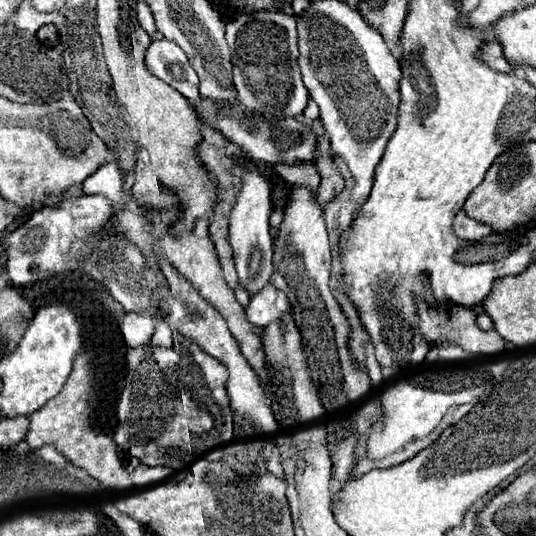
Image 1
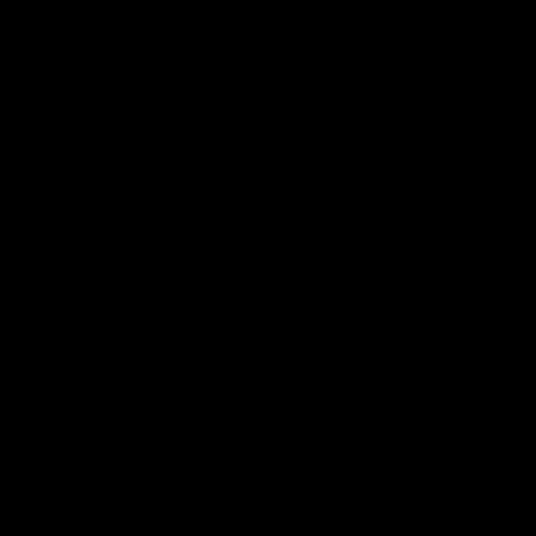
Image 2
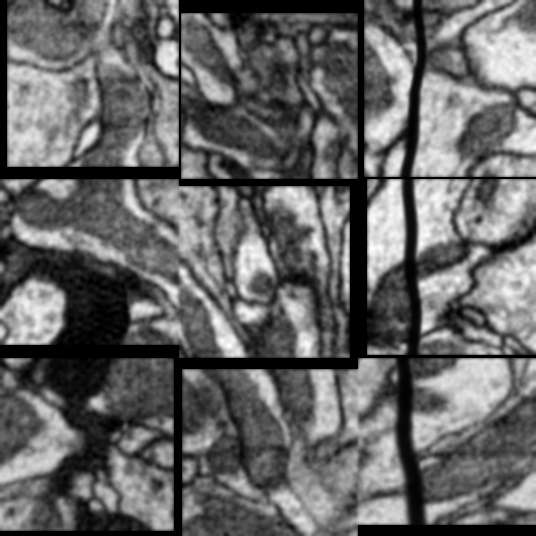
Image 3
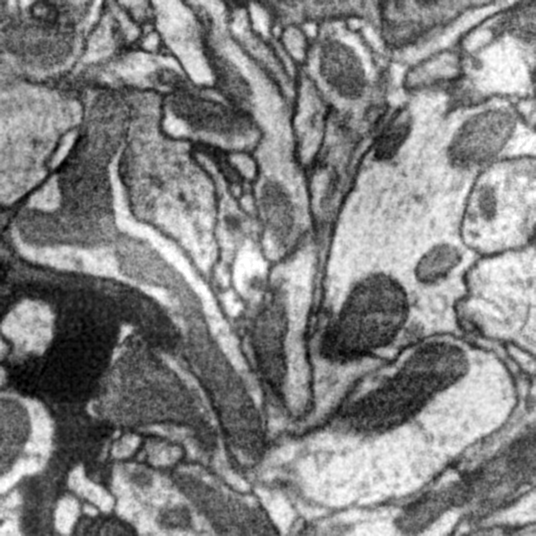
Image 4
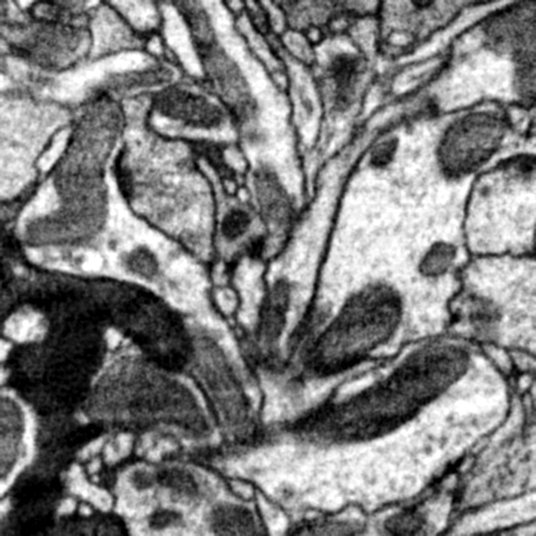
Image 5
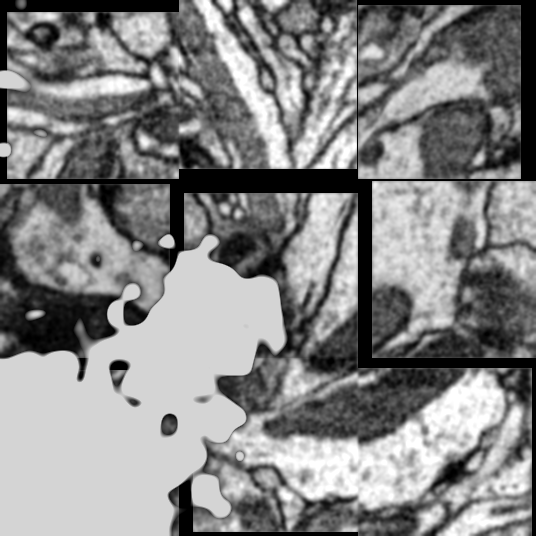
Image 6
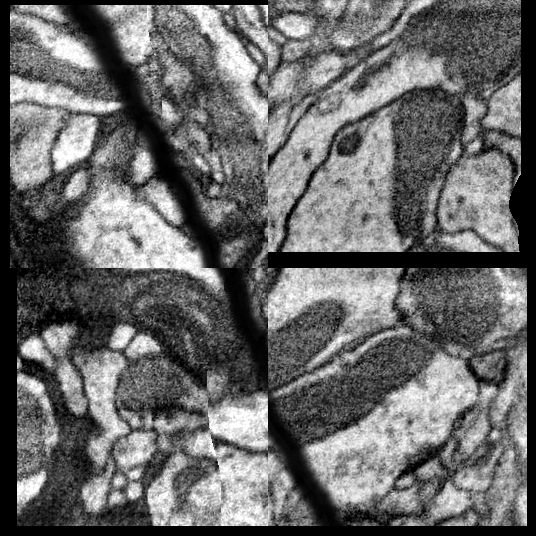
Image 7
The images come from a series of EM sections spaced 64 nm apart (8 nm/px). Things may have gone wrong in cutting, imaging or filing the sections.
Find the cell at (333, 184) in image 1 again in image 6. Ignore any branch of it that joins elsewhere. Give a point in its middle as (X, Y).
(292, 98)

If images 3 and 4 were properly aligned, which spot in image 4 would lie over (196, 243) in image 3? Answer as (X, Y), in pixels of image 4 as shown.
(195, 236)

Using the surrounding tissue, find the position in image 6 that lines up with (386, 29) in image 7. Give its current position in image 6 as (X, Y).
(387, 69)

